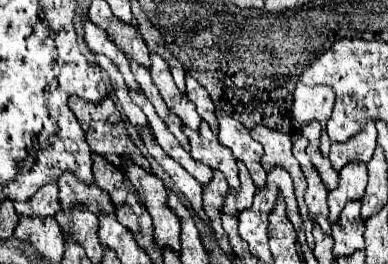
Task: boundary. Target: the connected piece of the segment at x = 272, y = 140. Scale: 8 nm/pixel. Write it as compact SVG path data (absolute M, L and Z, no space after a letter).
M257 126L257 128L251 130L251 136L265 150L265 156L263 156L263 168L265 168L265 172L269 172L275 166L279 166L279 168L285 168L291 174L293 186L295 186L297 204L299 204L299 214L301 214L301 220L305 224L307 244L311 248L311 242L313 242L313 234L311 234L313 222L309 222L307 206L305 206L305 200L303 200L303 194L305 194L305 178L303 178L303 172L299 168L299 162L291 154L291 138L289 138L289 134L283 134L279 130L269 130L265 126Z

